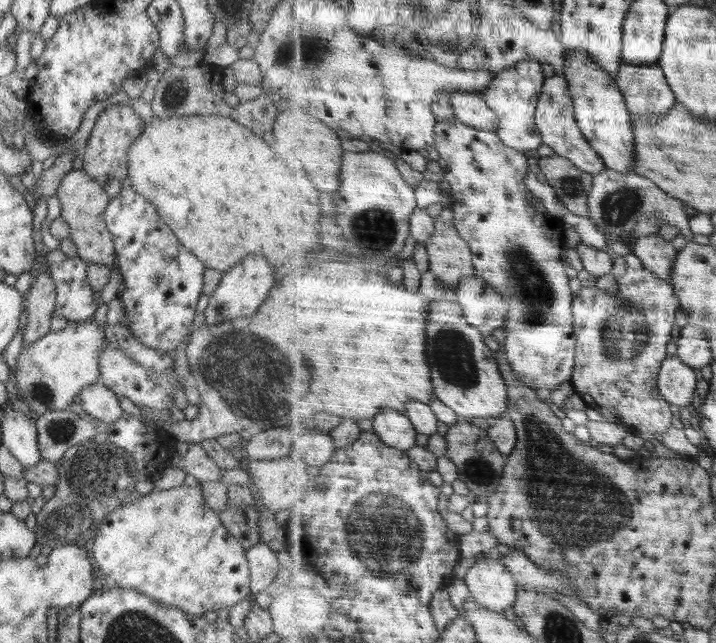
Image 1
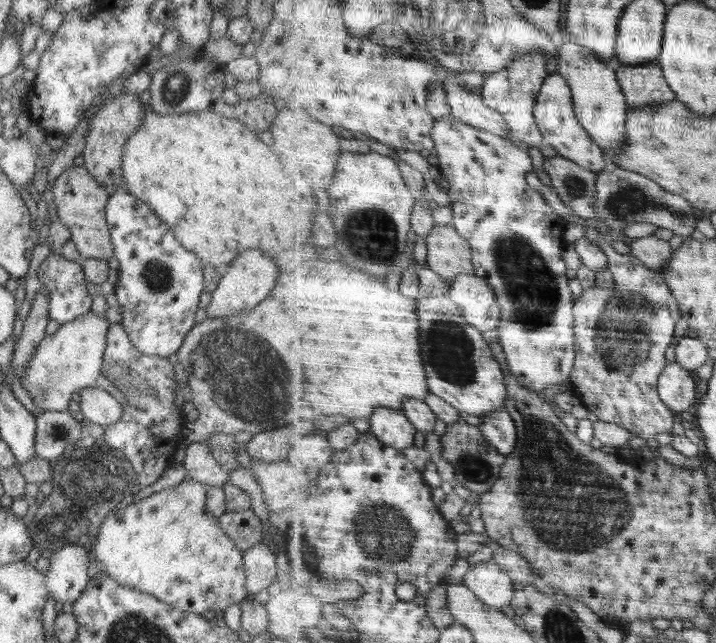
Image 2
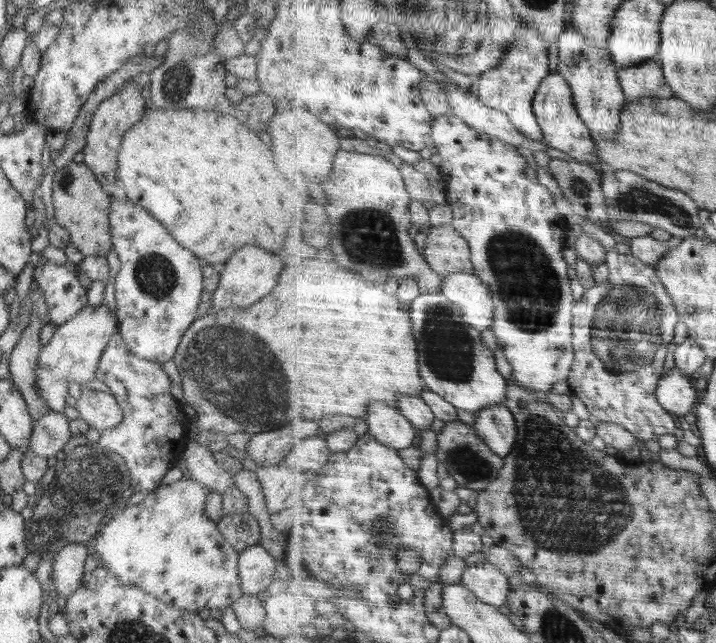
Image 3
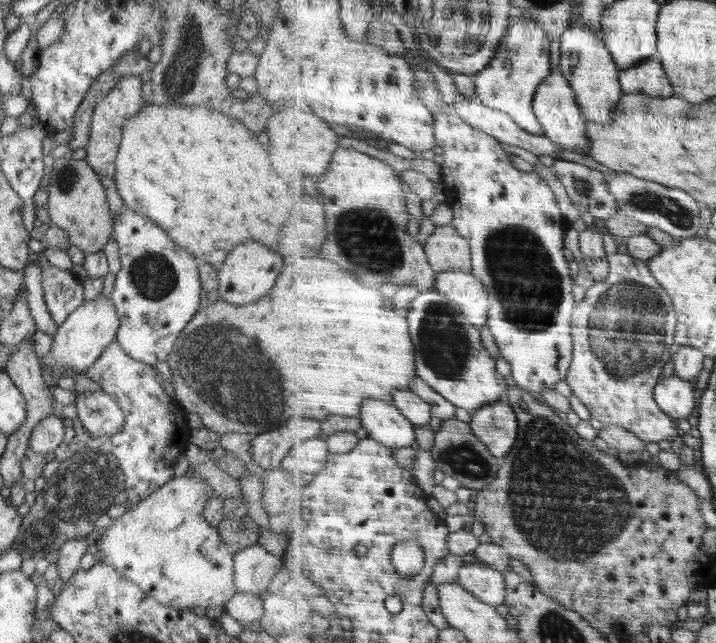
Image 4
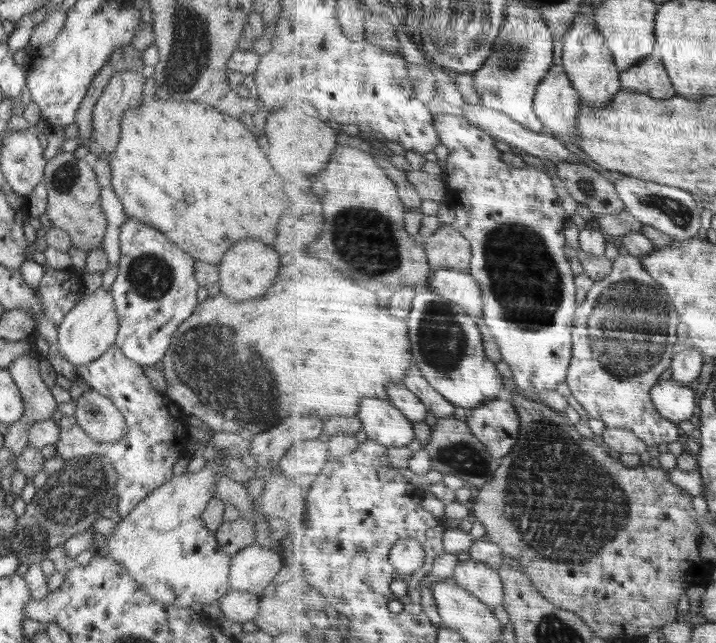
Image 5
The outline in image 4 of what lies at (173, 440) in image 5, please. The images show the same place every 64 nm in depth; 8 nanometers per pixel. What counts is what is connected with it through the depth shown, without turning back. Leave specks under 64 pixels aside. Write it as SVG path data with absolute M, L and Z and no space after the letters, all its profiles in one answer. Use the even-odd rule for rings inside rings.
M116 340L110 343L86 376L98 383L102 391L118 404L125 418L122 429L116 437L99 441L89 435L78 417L64 418L65 442L54 450L54 460L58 462L70 458L80 449L92 449L116 456L126 476L124 486L127 493L127 510L158 490L174 476L174 462L189 445L191 437L191 428L187 422L188 413L176 399L166 394L162 378L160 376L157 378L158 373L154 370L154 365L143 364L127 356Z

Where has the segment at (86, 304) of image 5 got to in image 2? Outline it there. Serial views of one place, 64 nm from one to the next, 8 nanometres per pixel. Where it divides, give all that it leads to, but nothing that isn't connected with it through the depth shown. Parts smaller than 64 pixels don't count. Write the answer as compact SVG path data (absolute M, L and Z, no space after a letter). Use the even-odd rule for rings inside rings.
M88 312L69 323L62 323L56 332L46 335L38 343L36 351L23 368L21 384L40 413L67 411L72 394L98 386L109 328L110 322L105 315L98 316L94 312Z

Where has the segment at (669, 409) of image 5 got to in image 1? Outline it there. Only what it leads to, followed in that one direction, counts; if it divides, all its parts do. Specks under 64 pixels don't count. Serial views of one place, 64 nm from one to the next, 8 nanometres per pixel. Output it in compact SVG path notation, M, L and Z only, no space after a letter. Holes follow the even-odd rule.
M674 355L665 361L659 376L662 395L677 409L690 407L698 390L700 370Z

